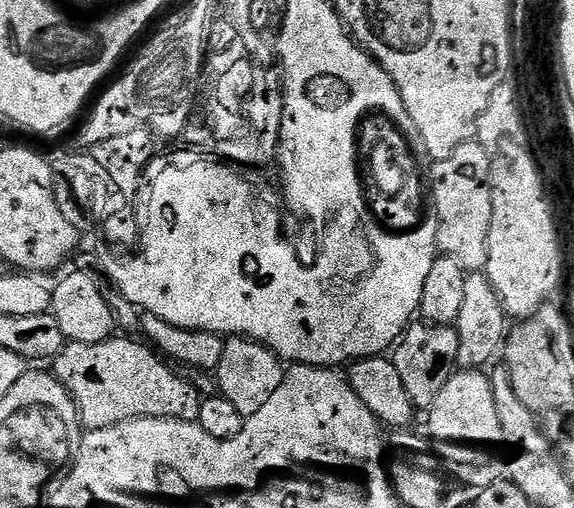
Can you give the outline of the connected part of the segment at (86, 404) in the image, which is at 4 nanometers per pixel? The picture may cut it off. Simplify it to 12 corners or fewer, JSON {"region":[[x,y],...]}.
{"region":[[131,336],[67,342],[80,423],[198,422],[201,395]]}

